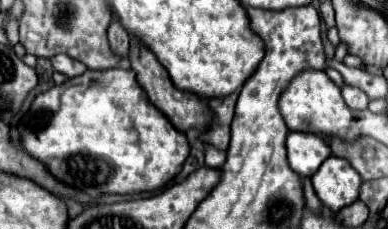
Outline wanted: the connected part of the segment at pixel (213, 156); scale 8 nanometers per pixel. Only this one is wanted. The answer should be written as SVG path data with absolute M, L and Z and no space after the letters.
M211 146L205 148L205 166L209 166L209 168L219 168L219 166L223 164L223 160L225 160L225 152L215 150L215 148L211 148Z

